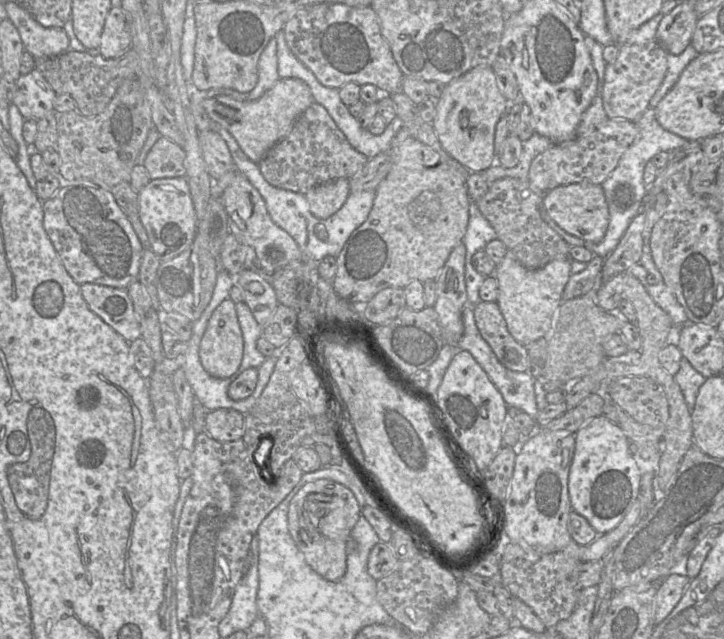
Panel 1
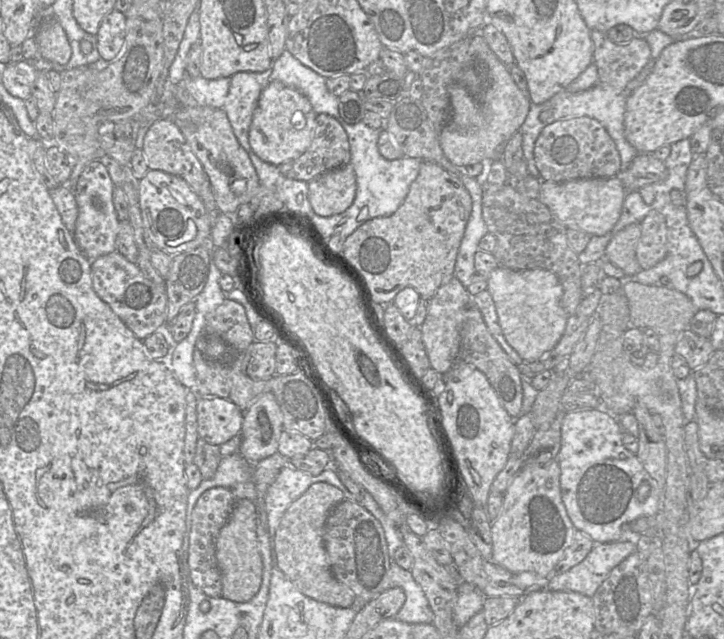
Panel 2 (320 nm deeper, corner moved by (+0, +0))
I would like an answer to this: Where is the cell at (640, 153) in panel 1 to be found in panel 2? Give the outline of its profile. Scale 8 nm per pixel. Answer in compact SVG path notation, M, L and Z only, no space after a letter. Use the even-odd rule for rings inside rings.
M599 82L585 91L571 93L563 90L542 104L534 104L531 102L528 115L520 127L520 132L523 138L524 159L527 162L529 173L538 175L534 148L535 142L541 131L553 122L580 116L588 116L596 119L602 124L616 144L621 158L621 170L626 170L637 154L639 154L638 151L626 140L624 135L624 116L628 96L629 93L625 89L614 88Z

